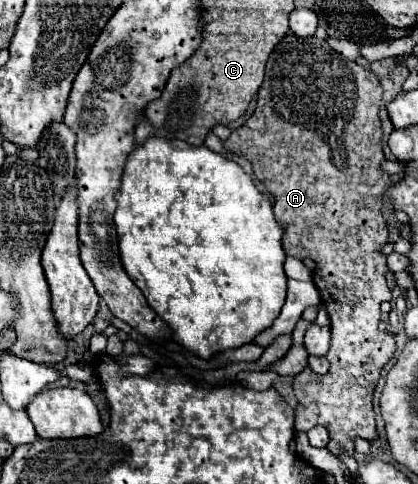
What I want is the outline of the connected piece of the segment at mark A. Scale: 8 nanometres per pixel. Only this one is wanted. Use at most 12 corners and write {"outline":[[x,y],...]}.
{"outline":[[289,32],[225,140],[315,262],[331,368],[295,428],[353,456],[395,336],[377,74]]}

